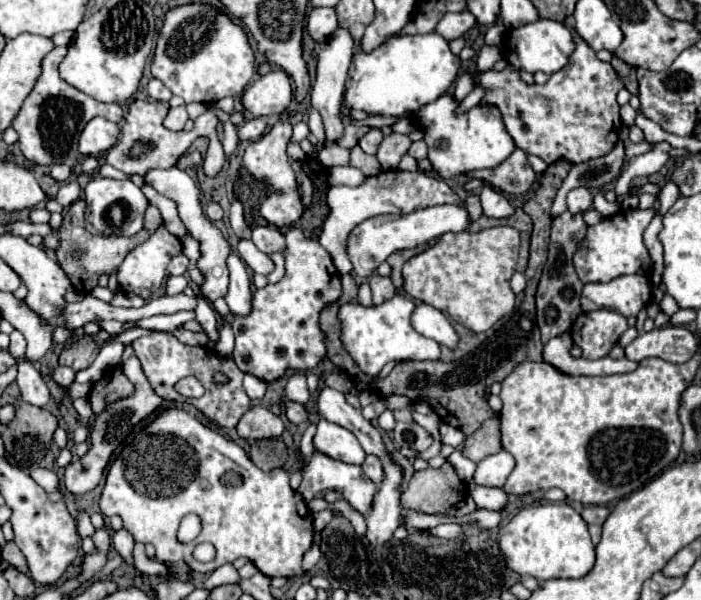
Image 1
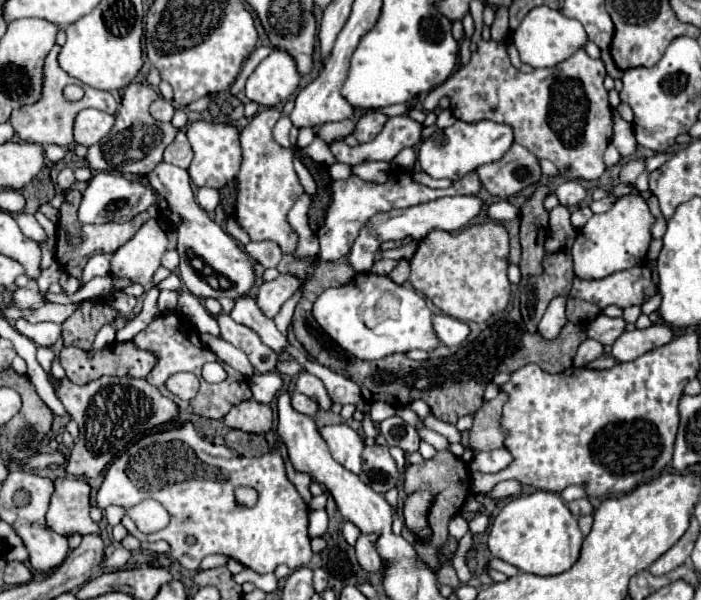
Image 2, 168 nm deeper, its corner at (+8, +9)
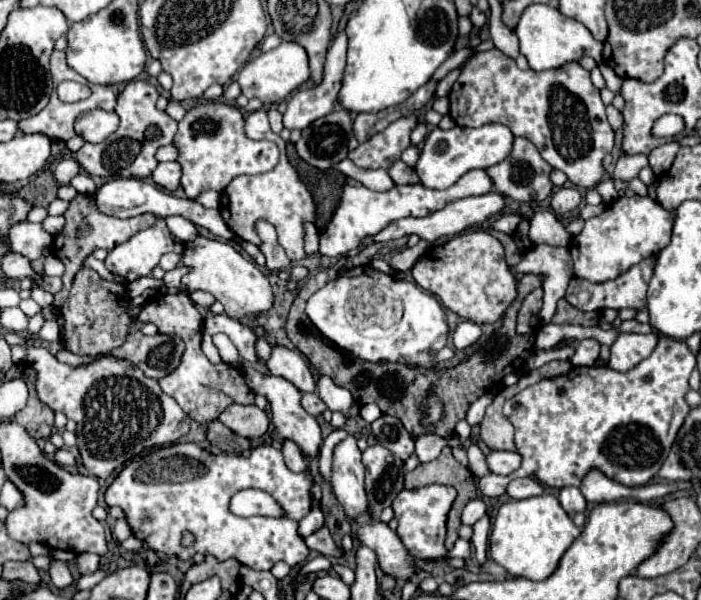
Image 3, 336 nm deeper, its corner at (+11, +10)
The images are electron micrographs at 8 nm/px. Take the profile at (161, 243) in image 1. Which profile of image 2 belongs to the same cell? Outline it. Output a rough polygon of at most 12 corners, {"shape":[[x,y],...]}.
{"shape":[[159,220],[111,256],[111,274],[151,286],[177,236]]}

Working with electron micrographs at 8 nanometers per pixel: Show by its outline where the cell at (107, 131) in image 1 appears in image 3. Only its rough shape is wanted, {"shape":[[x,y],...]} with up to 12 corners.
{"shape":[[82,113],[74,129],[88,143],[100,143],[118,129],[118,115]]}

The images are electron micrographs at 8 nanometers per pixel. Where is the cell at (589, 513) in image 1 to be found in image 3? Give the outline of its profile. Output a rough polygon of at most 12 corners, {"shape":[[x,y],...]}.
{"shape":[[578,487],[560,489],[558,499],[574,517],[586,509],[586,499]]}

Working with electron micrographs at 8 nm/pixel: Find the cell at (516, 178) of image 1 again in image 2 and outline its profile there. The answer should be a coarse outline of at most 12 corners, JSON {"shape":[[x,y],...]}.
{"shape":[[517,142],[483,164],[485,190],[509,198],[543,176],[537,156]]}

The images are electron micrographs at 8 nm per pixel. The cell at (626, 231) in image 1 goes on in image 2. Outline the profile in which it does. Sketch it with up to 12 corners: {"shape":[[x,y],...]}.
{"shape":[[637,192],[593,214],[573,244],[575,276],[645,260],[655,218]]}

